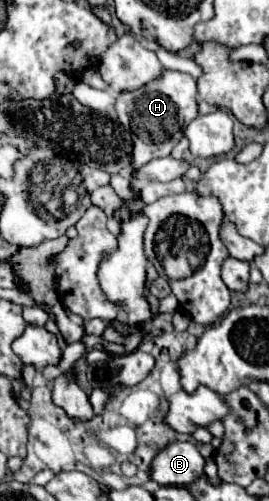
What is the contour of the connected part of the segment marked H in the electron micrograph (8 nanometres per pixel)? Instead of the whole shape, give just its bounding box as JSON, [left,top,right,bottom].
[115,71,197,167]

